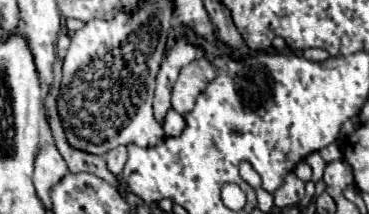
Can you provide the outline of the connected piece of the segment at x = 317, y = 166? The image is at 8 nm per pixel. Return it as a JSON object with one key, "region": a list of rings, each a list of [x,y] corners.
{"region":[[[311,153],[305,157],[305,163],[311,167],[313,171],[313,181],[319,181],[321,175],[323,175],[323,169],[325,169],[325,161],[321,159],[319,153]]]}

